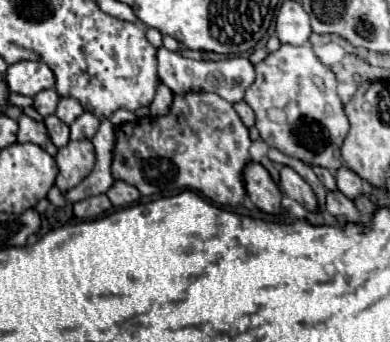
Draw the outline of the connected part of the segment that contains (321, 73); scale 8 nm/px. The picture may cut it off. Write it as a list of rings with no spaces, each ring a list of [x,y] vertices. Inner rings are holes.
[[[281,45],[277,51],[269,53],[261,63],[255,65],[255,81],[253,85],[245,91],[245,103],[255,111],[257,117],[257,131],[261,139],[269,145],[279,149],[281,153],[301,159],[303,163],[313,163],[327,167],[331,173],[335,173],[343,163],[341,163],[341,143],[349,131],[349,121],[343,113],[343,103],[337,95],[337,79],[335,73],[319,61],[311,45]]]

